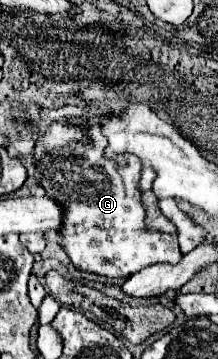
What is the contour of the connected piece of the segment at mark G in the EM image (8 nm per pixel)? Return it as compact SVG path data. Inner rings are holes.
M55 121L47 125L45 131L39 131L35 139L39 183L47 197L63 207L61 245L73 267L107 279L121 279L155 263L179 263L183 255L177 235L145 227L145 209L139 189L141 161L137 159L135 165L133 159L127 159L127 165L119 167L113 159L105 157L105 147L107 137L101 133L99 123L71 125ZM85 137L89 137L89 145L83 143Z

